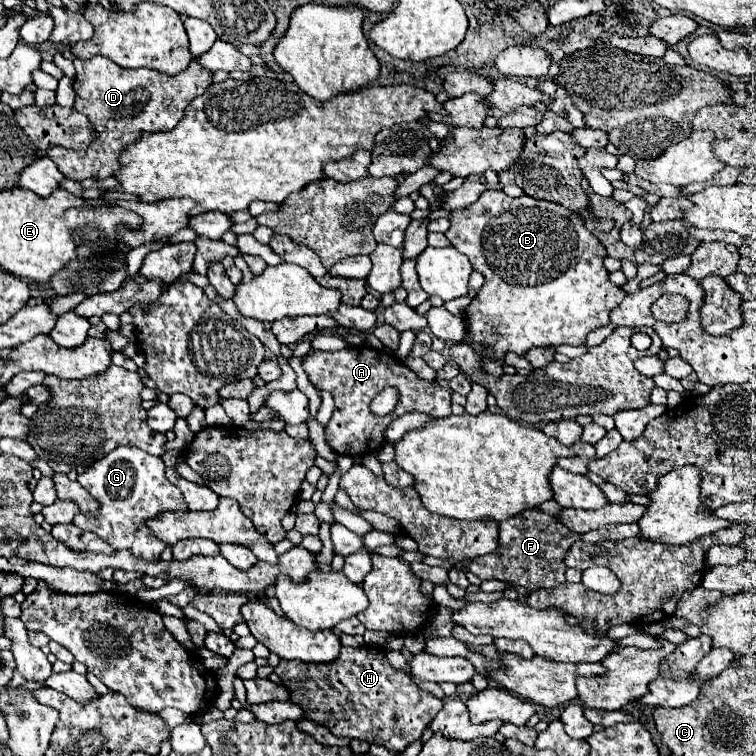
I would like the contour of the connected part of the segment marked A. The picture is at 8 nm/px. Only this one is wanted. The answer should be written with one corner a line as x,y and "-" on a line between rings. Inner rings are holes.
367,345
343,351
319,351
311,347
309,353
303,357
303,369
317,389
329,391
335,399
335,413
329,425
325,427
327,443
335,453
361,457
379,451
385,443
385,429
389,427
389,423
409,411
421,411
433,417
451,415
451,389
441,387
439,383
419,379
407,365
403,365
397,357
393,357
387,351
377,351
-
385,385
397,387
401,399
393,413
379,417
371,413
369,403

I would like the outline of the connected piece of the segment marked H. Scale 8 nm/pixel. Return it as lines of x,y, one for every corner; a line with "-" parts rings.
343,647
339,659
327,665
281,659
281,663
275,667
275,673
279,675
281,683
289,689
291,701
305,711
305,717
317,723
323,723
337,737
351,737
351,739
357,737
367,743
383,745
389,751
397,751
397,753
405,751
411,743
421,739
425,727
433,721
433,717
443,707
443,701
429,695
427,691
421,691
413,683
409,673
395,671
385,659
385,651
375,649
375,647
363,647
363,649

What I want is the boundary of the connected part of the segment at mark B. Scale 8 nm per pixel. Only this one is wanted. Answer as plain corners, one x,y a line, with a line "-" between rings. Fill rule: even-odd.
489,189
473,205
451,211
449,221
451,227
445,237
459,253
467,255
473,269
485,277
485,283
471,301
465,317
467,331
473,335
473,349
485,357
483,365
493,375
503,373
501,365
507,351
523,355
531,347
551,347
563,343
583,345
591,331
609,325
609,313
625,297
623,289
609,281
609,273
601,263
605,257
605,247
585,229
583,219
575,211
569,211
557,203
527,195
511,199
503,191
-
487,345
495,349
497,359
489,359
489,355
483,353

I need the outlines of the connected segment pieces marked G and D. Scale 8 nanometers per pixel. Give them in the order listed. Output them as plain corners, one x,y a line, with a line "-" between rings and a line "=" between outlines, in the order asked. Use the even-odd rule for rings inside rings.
117,447
105,459
81,473
77,481
101,503
101,511
97,515
79,513
73,523
85,531
97,533
111,547
129,549
135,557
149,563
157,563
161,551
167,545
155,537
155,533
147,527
147,521
163,515
165,511
189,511
181,491
165,477
165,465
161,457
153,457
139,447
=
93,57
93,59
75,59
75,91
77,91
77,99
75,99
75,109
79,109
79,113
85,113
87,119
91,121
91,125
95,127
95,131
99,133
97,141
91,143
85,151
71,151
71,149
63,149
63,147
51,147
47,157
53,159
57,163
57,167
63,171
63,175
67,179
73,181
83,181
83,179
107,179
111,175
117,173
117,169
121,167
121,153
123,149
127,149
129,145
137,143
141,139
141,133
157,133
157,131
169,131
177,125
177,121
181,119
185,107
199,95
203,95
207,91
207,87
213,85
213,71
207,71
205,67
199,65
197,59
191,61
191,65
187,67
187,71
179,73
179,75
165,75
153,69
123,69
119,65
115,65
109,57

